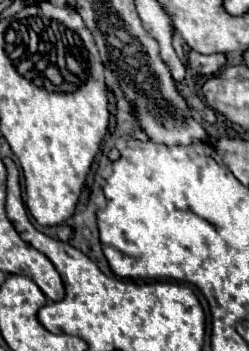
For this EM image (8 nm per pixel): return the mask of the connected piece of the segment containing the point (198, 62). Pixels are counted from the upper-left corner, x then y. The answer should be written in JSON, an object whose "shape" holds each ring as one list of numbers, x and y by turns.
{"shape":[[190,51,188,55,190,69,200,75,214,75,226,65,226,55,202,55,196,51]]}

